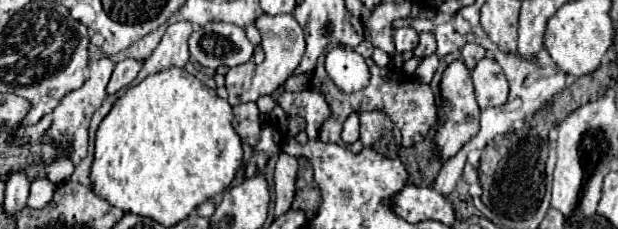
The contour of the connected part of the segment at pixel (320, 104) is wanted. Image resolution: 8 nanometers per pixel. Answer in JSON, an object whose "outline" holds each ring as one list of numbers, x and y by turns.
{"outline":[[282,86,278,102,287,115,298,115,306,118,305,132,308,134,308,138,316,138,322,122,330,116,330,108,328,108,324,96,318,92,312,92,312,90,291,93]]}

